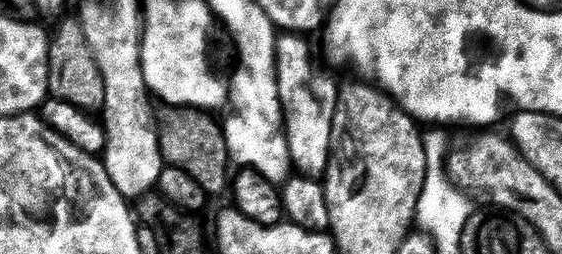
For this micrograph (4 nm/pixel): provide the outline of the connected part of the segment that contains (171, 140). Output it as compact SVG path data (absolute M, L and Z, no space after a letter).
M162 104L160 108L155 113L155 124L162 162L168 167L179 167L179 171L187 171L206 195L221 193L224 189L226 192L231 181L231 158L222 122L216 121L212 112L195 109L192 105Z

